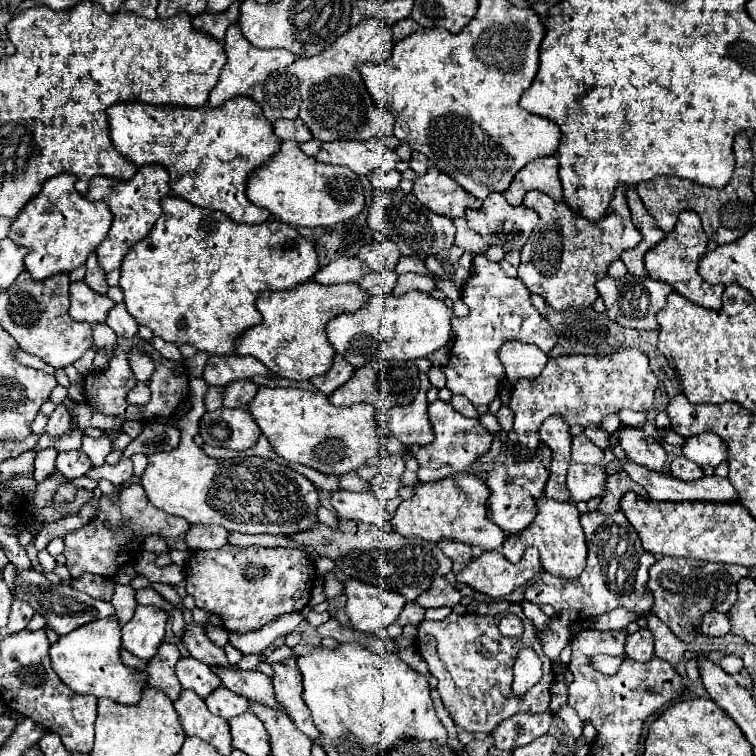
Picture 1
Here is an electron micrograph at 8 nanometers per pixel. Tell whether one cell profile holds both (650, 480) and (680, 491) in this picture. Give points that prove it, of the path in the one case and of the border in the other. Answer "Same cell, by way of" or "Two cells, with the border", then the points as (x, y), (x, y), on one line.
Same cell, by way of (680, 489)

